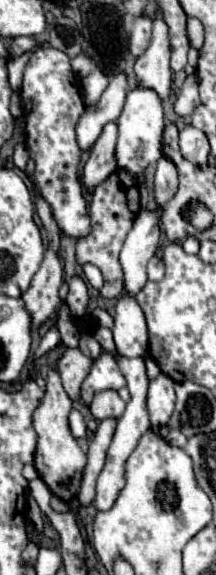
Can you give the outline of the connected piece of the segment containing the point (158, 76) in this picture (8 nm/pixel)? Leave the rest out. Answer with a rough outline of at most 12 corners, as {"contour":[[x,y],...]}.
{"contour":[[158,16],[148,50],[136,60],[142,88],[170,98],[168,26]]}

